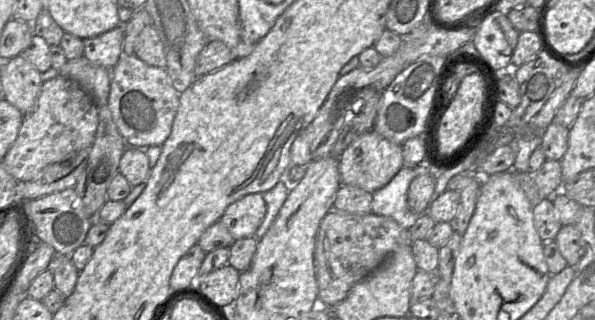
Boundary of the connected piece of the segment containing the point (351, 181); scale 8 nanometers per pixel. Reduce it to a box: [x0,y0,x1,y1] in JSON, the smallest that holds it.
[338,130,403,193]

